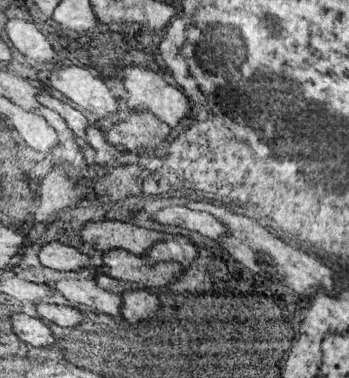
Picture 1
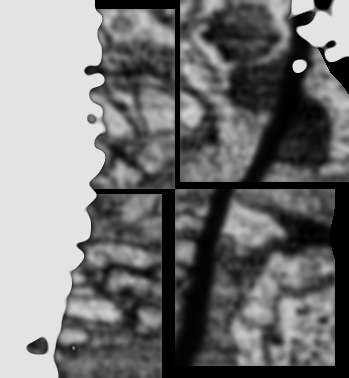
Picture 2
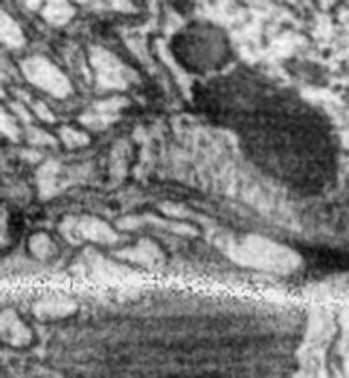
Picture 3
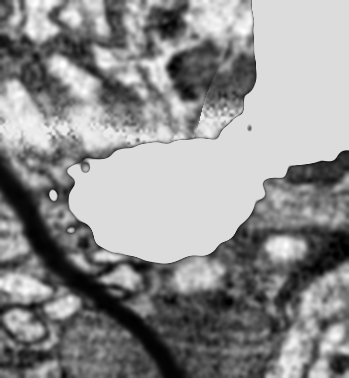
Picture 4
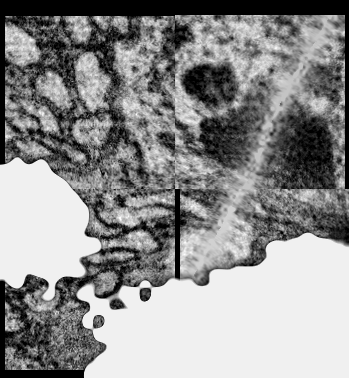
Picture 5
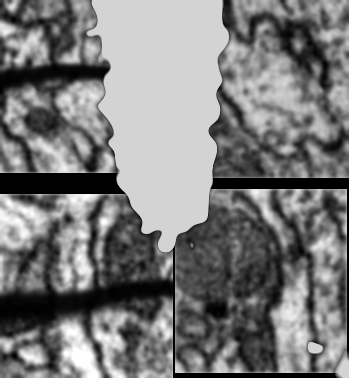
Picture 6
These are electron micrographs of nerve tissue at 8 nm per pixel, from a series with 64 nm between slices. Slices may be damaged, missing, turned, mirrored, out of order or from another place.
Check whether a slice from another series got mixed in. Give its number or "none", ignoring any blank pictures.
6

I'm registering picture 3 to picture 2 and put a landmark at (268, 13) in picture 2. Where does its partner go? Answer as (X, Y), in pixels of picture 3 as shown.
(221, 29)

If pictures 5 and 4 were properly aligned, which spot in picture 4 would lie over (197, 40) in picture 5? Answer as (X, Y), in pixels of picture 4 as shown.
(183, 28)

